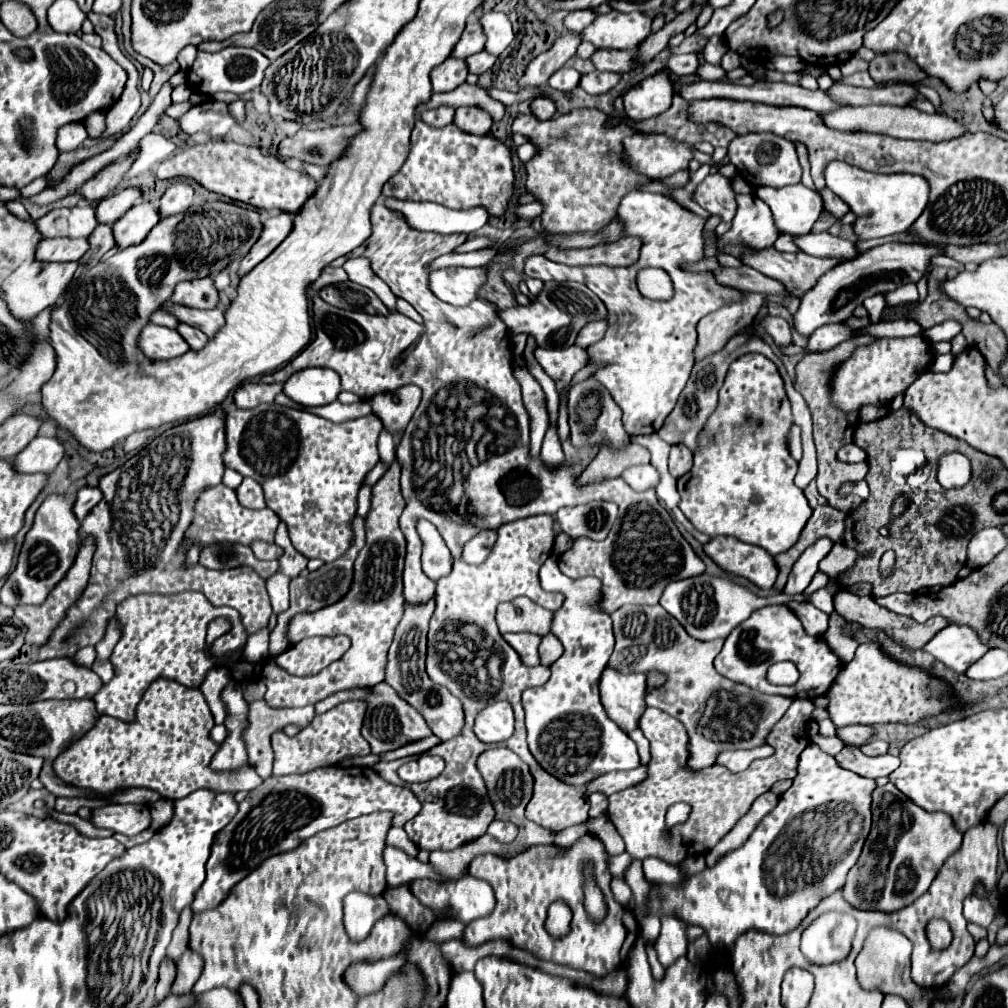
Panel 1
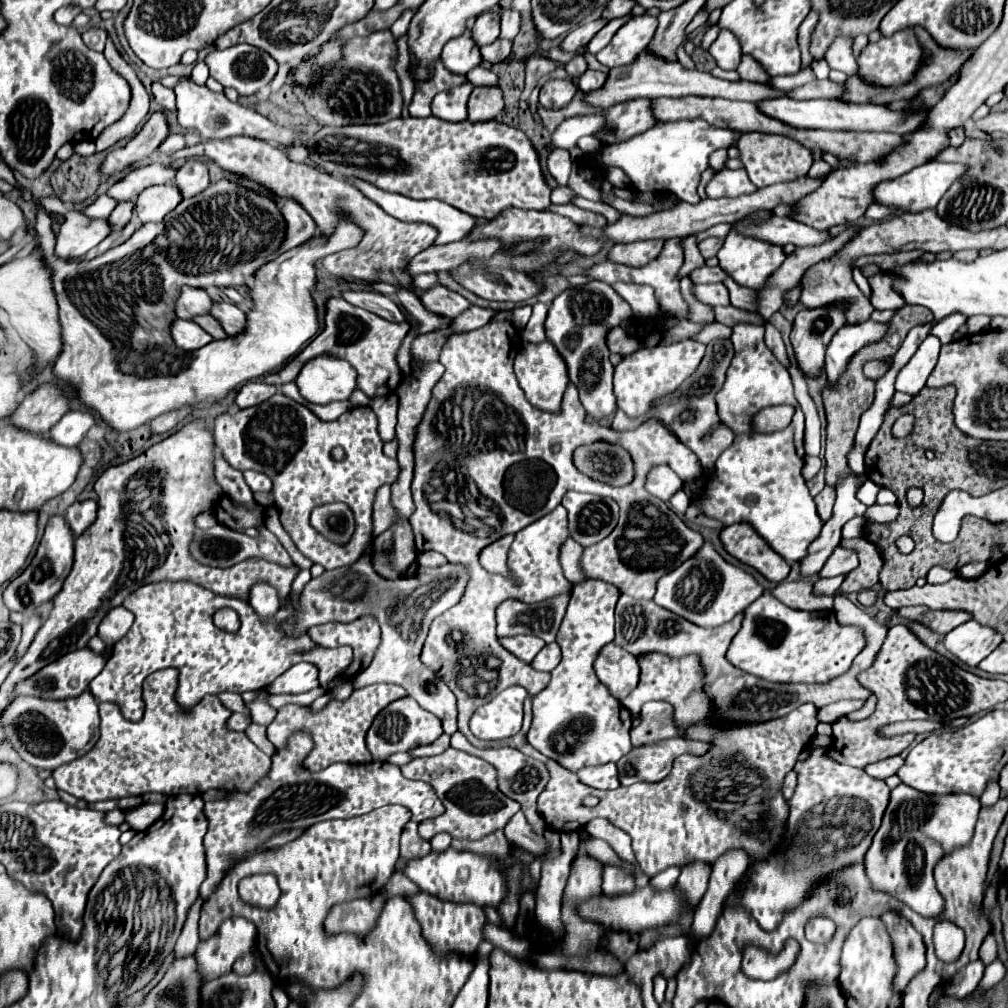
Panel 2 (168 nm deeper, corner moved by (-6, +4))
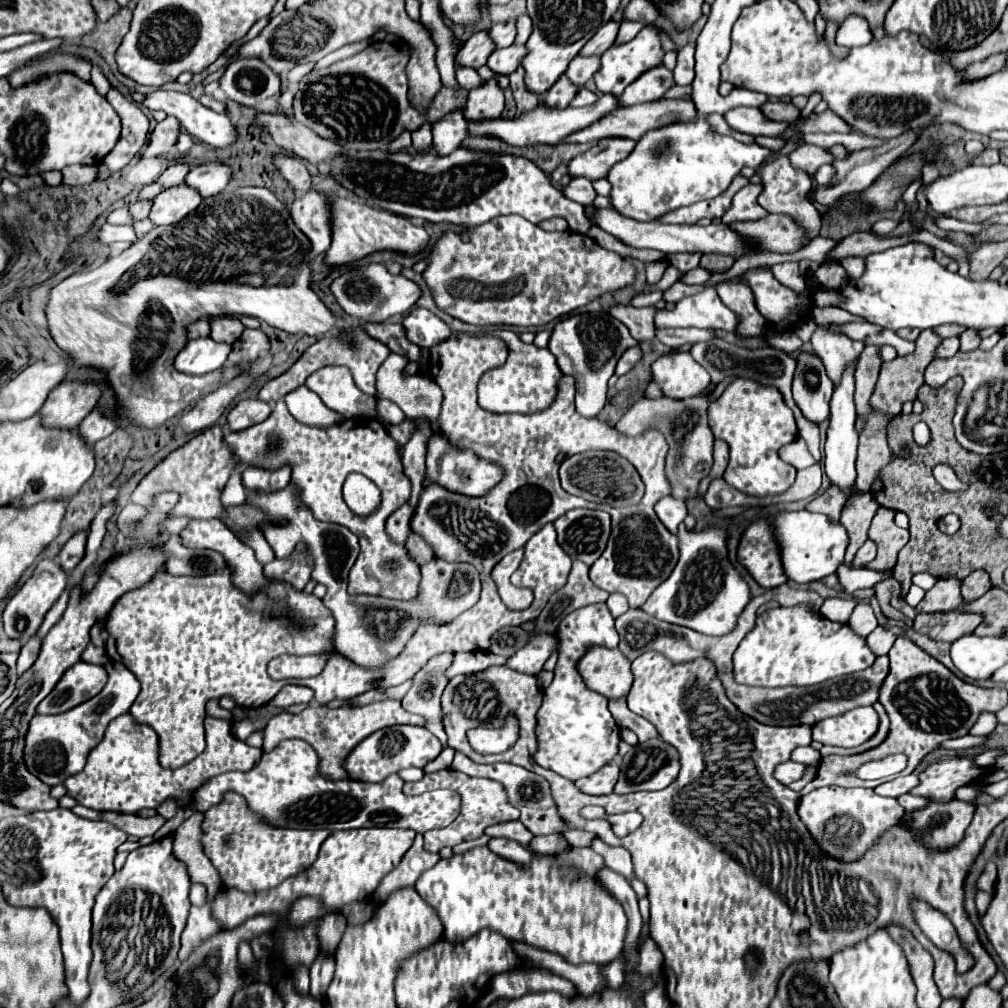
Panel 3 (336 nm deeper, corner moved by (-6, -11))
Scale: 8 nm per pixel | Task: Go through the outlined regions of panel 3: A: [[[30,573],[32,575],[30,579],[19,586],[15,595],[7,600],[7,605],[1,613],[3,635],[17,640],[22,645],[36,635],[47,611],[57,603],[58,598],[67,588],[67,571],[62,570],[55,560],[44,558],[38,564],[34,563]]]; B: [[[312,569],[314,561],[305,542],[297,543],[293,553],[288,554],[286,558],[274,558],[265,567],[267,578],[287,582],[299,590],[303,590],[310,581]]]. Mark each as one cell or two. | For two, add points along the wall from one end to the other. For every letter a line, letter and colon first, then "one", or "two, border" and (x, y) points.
A: one
B: one

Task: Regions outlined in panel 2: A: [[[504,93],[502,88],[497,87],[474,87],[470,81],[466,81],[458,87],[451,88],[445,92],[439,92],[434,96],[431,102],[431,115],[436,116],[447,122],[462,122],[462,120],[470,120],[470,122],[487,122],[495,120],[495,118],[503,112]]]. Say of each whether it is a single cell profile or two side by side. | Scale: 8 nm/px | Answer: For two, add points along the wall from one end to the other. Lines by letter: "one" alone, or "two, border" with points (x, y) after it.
A: two, border (474, 87), (466, 103), (467, 118)

